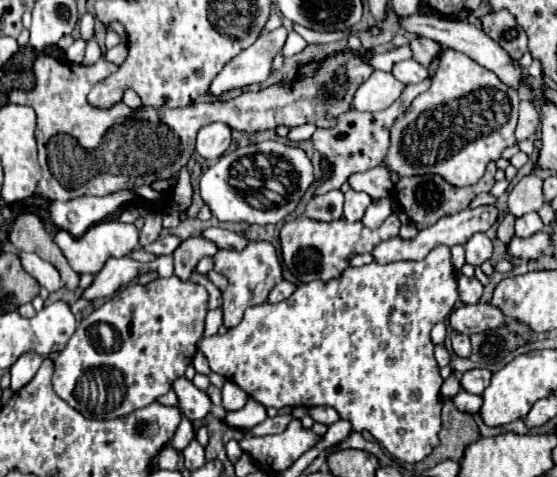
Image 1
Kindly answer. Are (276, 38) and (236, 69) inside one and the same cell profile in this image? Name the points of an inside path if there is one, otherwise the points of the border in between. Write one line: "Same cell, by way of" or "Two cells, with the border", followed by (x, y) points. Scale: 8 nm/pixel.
Same cell, by way of (259, 59)

